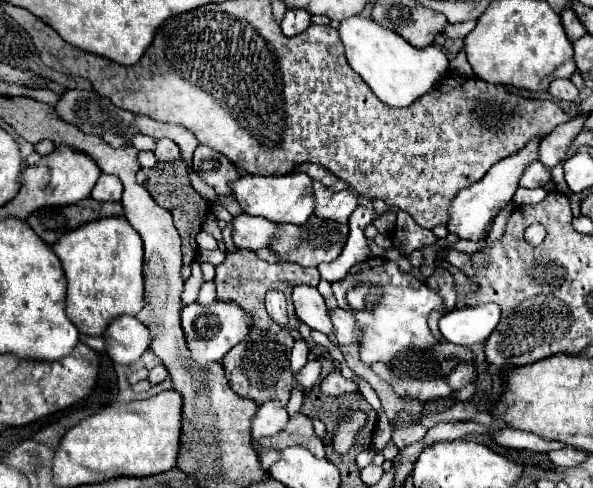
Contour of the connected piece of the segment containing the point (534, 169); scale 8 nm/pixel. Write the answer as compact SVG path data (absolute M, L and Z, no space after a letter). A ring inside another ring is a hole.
M532 162L530 166L526 166L526 170L520 176L518 186L520 188L540 188L550 180L550 172L546 166L542 166L540 162Z

